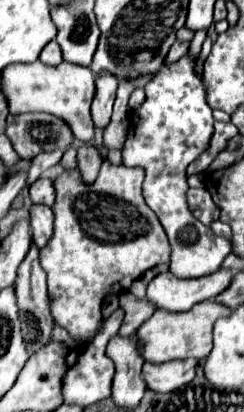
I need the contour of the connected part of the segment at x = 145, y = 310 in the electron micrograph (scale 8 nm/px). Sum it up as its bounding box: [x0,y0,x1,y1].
[118,292,156,338]

